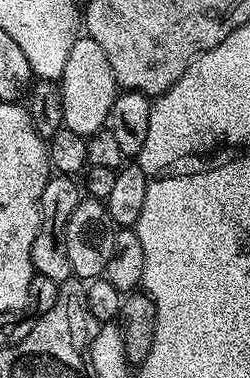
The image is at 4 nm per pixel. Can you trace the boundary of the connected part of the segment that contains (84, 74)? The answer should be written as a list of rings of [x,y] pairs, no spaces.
[[[79,35],[68,50],[68,62],[64,62],[64,74],[60,81],[63,102],[63,122],[72,134],[89,137],[106,128],[106,119],[112,110],[114,97],[120,89],[108,66],[104,50],[92,37]]]

